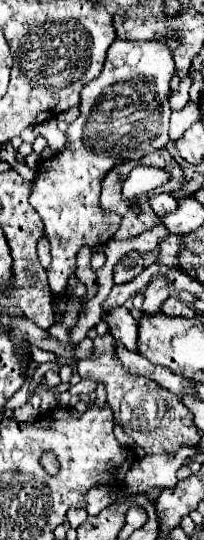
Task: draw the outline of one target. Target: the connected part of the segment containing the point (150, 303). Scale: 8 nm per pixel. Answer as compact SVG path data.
M161 276L161 278L153 278L147 288L145 288L145 302L143 302L143 312L159 312L161 308L161 302L169 296L169 290L167 290L167 278Z

